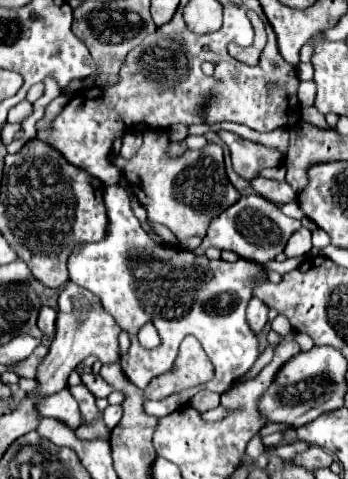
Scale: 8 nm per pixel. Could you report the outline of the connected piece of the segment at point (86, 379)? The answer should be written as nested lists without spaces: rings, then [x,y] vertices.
[[[82,373],[82,383],[92,391],[94,397],[108,397],[114,391],[112,385],[108,385],[100,375],[94,373]]]

